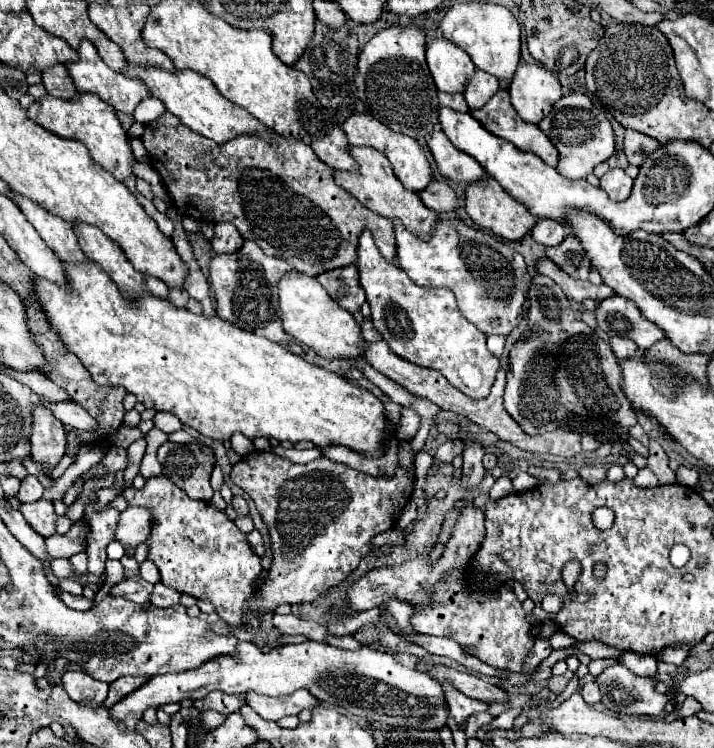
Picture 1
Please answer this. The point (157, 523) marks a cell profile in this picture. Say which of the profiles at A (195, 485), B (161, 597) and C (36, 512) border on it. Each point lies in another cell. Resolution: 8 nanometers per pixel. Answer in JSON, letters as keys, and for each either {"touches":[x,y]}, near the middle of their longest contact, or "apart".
{"A":{"touches":[183,489]},"B":{"touches":[171,587]},"C":"apart"}

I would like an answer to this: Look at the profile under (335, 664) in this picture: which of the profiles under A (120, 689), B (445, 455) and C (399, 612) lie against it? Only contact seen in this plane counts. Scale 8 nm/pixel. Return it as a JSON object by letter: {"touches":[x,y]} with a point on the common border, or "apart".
{"A":{"touches":[129,693]},"B":"apart","C":"apart"}

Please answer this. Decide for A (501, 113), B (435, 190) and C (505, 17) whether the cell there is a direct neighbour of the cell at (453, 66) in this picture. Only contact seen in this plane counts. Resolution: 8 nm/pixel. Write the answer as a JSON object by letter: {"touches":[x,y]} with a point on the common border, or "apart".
{"A":"apart","B":"apart","C":{"touches":[460,49]}}

